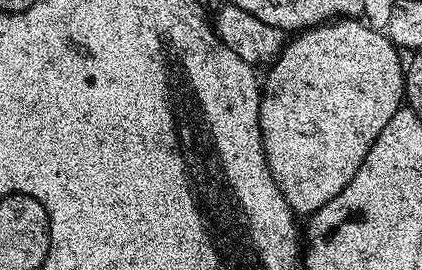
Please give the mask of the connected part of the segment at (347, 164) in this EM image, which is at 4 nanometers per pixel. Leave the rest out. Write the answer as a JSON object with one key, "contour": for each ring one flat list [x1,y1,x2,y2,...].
{"contour":[[340,18,329,23,321,23,318,27,308,27,305,31,295,34,278,52,277,58,269,64,270,72,267,73,266,79,264,75,264,82,260,87,258,124,262,130,262,152,275,185,280,189,286,204,298,217,302,217,302,215,309,217,316,214,321,207,328,205,328,201,332,201,332,197,336,197,340,193,340,189,344,189,344,185,348,185,348,181,352,181,352,177,356,177,356,169,360,169,360,165,364,165,364,157,368,157,376,137,380,137,380,129,384,129,384,125,388,125,388,121,392,121,392,117,404,103,406,77,404,59,401,59,403,56,400,54,399,48,395,47,393,41,381,30,373,31,372,28,365,27,364,24,358,22,362,21,357,18]]}

